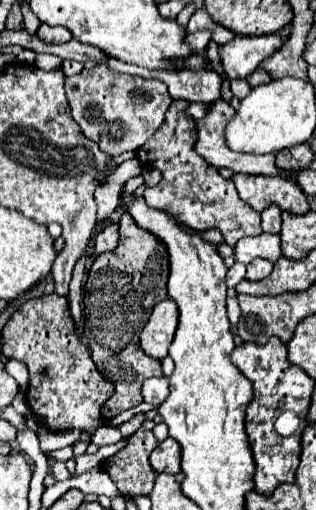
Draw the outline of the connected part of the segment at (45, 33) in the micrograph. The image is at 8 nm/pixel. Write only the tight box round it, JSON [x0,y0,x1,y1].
[36,23,72,43]

